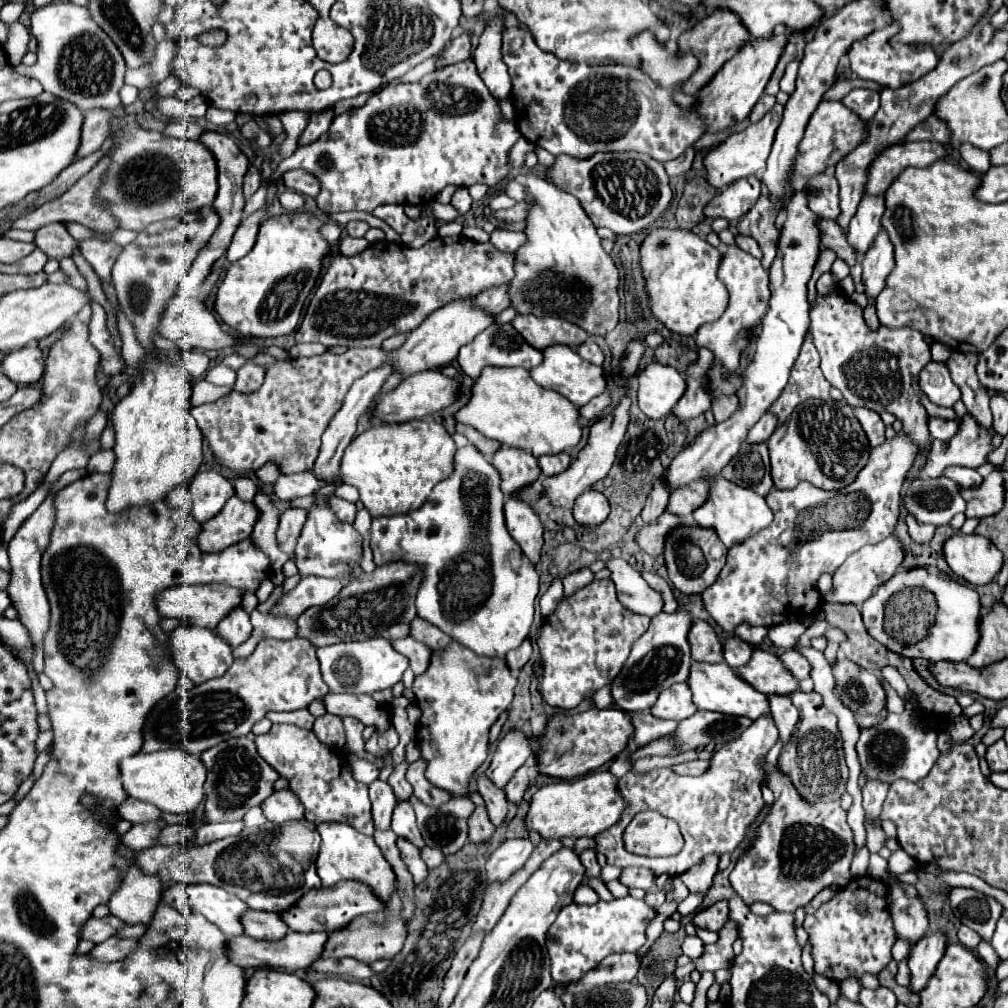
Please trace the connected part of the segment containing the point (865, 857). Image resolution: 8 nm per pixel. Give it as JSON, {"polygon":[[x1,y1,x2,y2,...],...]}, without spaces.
{"polygon":[[864,847,858,852,851,863,850,872,853,878,865,876,869,865,870,852]]}

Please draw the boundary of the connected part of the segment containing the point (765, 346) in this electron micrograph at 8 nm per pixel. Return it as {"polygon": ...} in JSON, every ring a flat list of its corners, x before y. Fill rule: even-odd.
{"polygon":[[798,190,790,204,786,206,786,222,780,230,780,244,778,244,778,256,770,268,770,306,762,320,762,330,756,342,756,354,752,356,746,372,744,372,744,384,736,392,740,398,738,412,722,422,716,424,702,434,696,436,694,442,690,442,666,468,664,482,668,490,678,490,694,480,700,478,714,478,722,472,722,468,732,460,734,454,738,454,740,444,746,440,748,430,760,420,762,414,770,408,770,404,780,396,782,388,788,382,790,368,794,366,794,360,798,358,800,346,804,342,804,336,810,326,810,304,808,304,808,280,812,278,812,270,816,264,816,258,820,254,820,234,818,234,818,216,808,210,808,194,804,190]]}

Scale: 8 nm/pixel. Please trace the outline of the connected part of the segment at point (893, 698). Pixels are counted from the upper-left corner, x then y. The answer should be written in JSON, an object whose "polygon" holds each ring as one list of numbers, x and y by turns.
{"polygon":[[880,676,880,682,882,682,882,686,884,686,884,690,886,690,886,708,890,710,890,712,902,712,902,698,894,692,894,688,890,688,890,684]]}

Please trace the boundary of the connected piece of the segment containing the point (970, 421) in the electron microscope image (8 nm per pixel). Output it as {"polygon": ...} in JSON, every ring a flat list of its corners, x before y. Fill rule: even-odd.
{"polygon":[[964,416,958,432,950,440,932,440,932,450,926,458,924,474,934,478,940,476,946,466,982,466,988,462,988,454,994,450,994,434,994,428,982,428,972,416]]}

